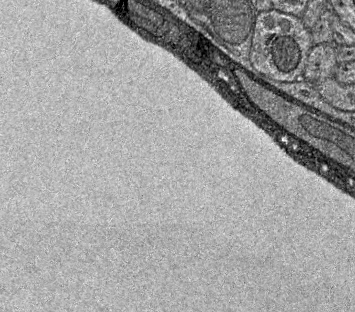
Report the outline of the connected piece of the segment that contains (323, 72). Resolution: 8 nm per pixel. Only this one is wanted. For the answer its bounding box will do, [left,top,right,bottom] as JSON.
[301,44,338,83]

